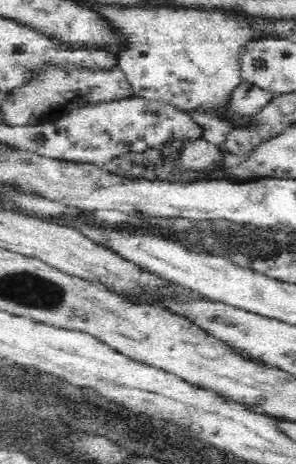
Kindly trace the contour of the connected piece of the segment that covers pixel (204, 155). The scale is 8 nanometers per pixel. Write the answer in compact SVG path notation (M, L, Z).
M205 138L181 143L183 145L180 155L180 167L182 169L209 169L217 161L224 158L222 146L215 145Z

